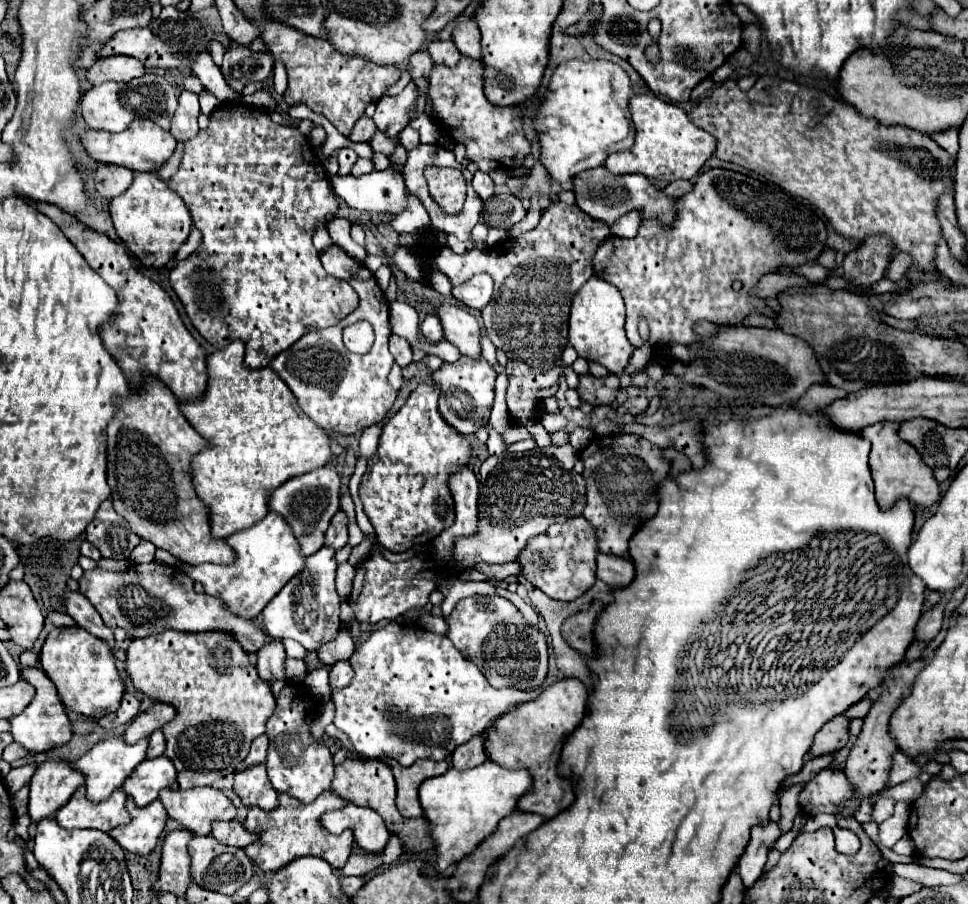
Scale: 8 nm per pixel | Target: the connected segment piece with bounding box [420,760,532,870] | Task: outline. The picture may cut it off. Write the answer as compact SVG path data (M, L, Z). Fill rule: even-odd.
M492 760L470 770L450 768L446 774L428 778L420 786L420 804L424 816L432 822L432 838L438 848L438 870L446 870L450 864L460 862L464 856L472 854L490 834L502 818L516 810L520 796L532 790L532 776L528 768L508 770Z

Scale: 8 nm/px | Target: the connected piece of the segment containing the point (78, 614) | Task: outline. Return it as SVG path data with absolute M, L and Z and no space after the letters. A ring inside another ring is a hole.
M66 590L64 596L62 596L62 604L64 604L66 612L76 620L78 626L84 626L88 632L104 638L114 648L114 634L112 634L112 630L108 630L104 626L102 618L94 610L94 606L80 592Z

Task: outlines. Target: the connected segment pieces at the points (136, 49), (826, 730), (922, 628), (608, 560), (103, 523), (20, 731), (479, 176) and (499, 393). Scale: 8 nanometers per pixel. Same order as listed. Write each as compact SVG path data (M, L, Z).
M164 6L160 16L150 22L148 28L132 28L132 30L120 30L112 36L112 40L100 50L100 56L112 56L112 54L124 54L138 58L146 68L152 70L176 70L182 76L192 74L192 62L196 60L196 54L200 52L202 42L202 22L192 12L182 12L174 6Z
M844 714L832 718L830 722L824 724L824 728L816 734L808 756L816 758L816 756L826 756L826 754L834 754L836 750L844 748L848 742L848 718Z
M938 604L938 606L926 610L926 612L920 616L918 626L916 626L916 630L914 630L916 642L930 642L930 640L938 634L938 630L940 630L940 626L942 626L942 616L944 616L944 606L942 606L942 604Z
M600 552L596 560L598 560L596 576L610 588L626 588L636 576L636 568L630 558L618 558Z
M106 500L94 520L86 528L86 540L94 544L104 558L124 560L140 544L140 538L132 534L128 522L114 510L112 502Z
M40 666L22 668L22 678L28 680L36 688L36 696L18 716L14 716L10 720L10 734L12 734L14 742L18 742L20 746L24 746L30 752L44 752L44 750L50 750L54 746L66 744L70 740L70 736L72 736L72 726L70 726L64 704L60 702L52 680L46 678L46 674L44 674L44 670Z
M478 170L478 172L474 174L472 186L474 186L476 194L478 194L482 200L486 200L486 198L490 198L490 196L494 194L494 182L492 182L492 178L490 178L486 172L480 172L480 170Z
M502 372L496 378L496 398L494 398L494 406L488 422L496 432L504 432L510 428L510 416L506 408L506 386L508 386L508 376Z

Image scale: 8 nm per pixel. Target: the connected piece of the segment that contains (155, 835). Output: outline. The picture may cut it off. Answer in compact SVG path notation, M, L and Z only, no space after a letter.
M128 798L126 808L132 816L130 824L118 826L118 828L110 830L108 834L112 834L112 838L124 850L134 852L138 856L148 856L156 848L156 842L164 830L166 820L168 820L168 814L160 800L154 800L144 808L136 808L134 800Z

